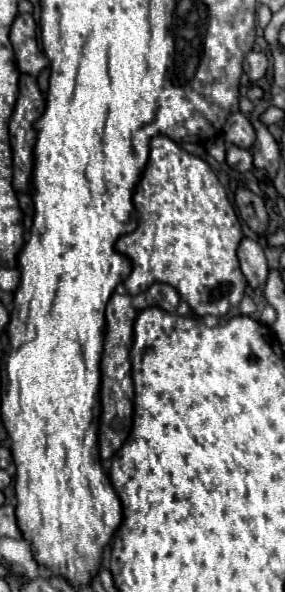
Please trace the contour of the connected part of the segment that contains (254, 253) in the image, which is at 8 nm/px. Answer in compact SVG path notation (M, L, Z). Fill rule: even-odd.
M246 236L242 238L242 242L238 246L238 260L240 260L240 268L250 286L260 286L266 282L268 264L266 264L262 246L256 240L246 238Z

